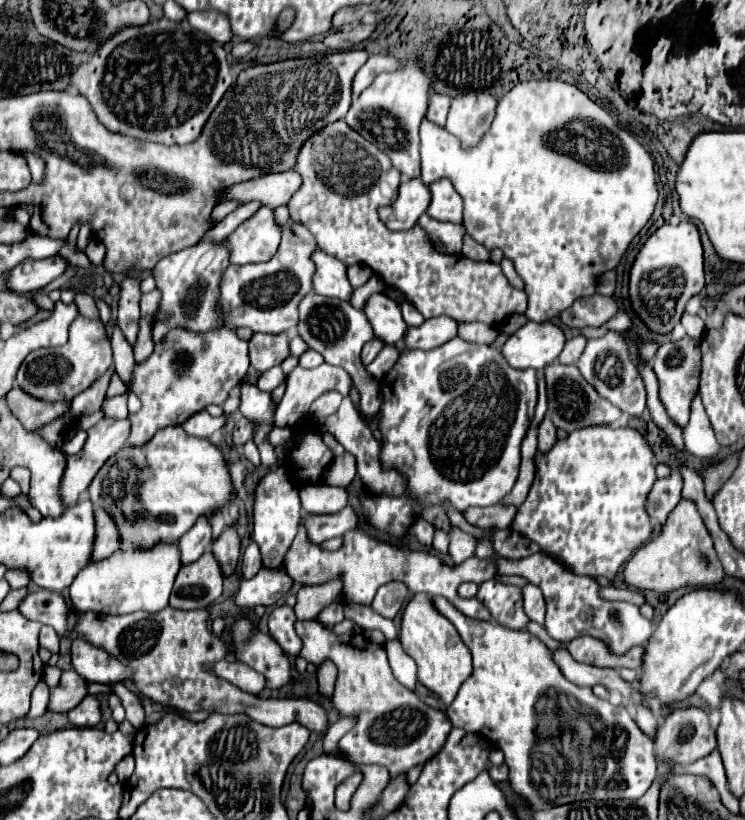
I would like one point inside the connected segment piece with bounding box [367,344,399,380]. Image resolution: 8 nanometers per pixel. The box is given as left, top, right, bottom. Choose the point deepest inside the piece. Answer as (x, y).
(386, 359)

